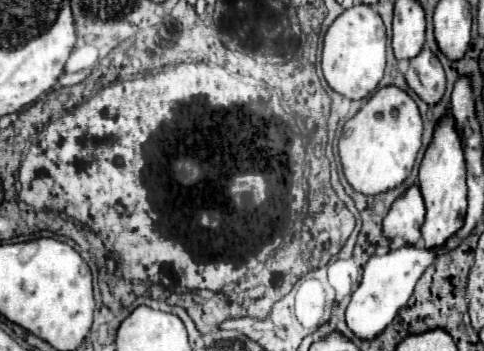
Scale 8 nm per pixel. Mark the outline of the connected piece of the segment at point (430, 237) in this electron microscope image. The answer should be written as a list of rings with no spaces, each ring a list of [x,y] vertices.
[[[444,117],[438,125],[438,129],[434,131],[434,139],[430,143],[430,147],[426,149],[426,155],[422,159],[420,165],[420,191],[426,203],[426,219],[422,225],[422,241],[426,249],[438,249],[444,247],[448,243],[448,239],[452,239],[462,227],[464,227],[464,215],[466,215],[466,163],[464,163],[464,155],[462,155],[462,143],[458,139],[458,133],[454,131],[454,123],[448,117]]]

